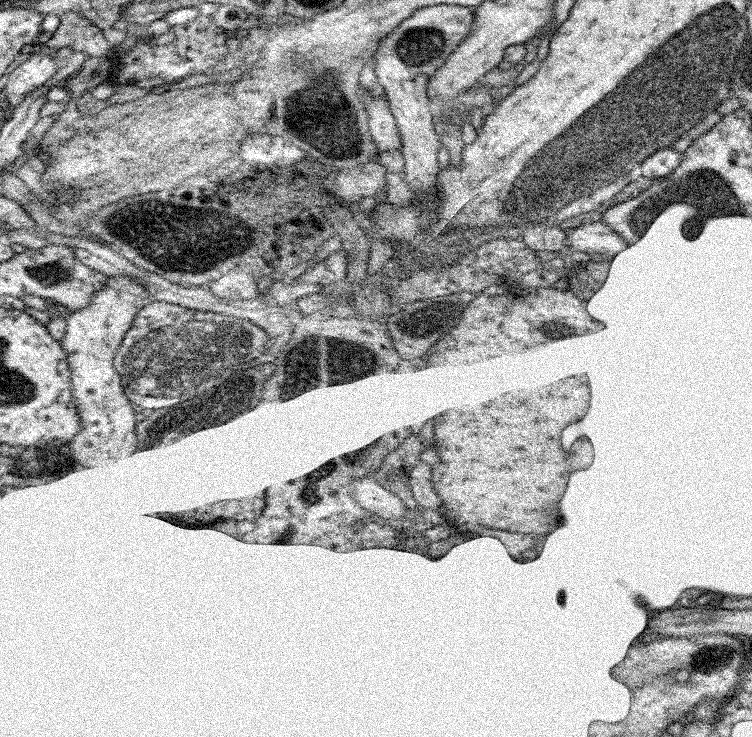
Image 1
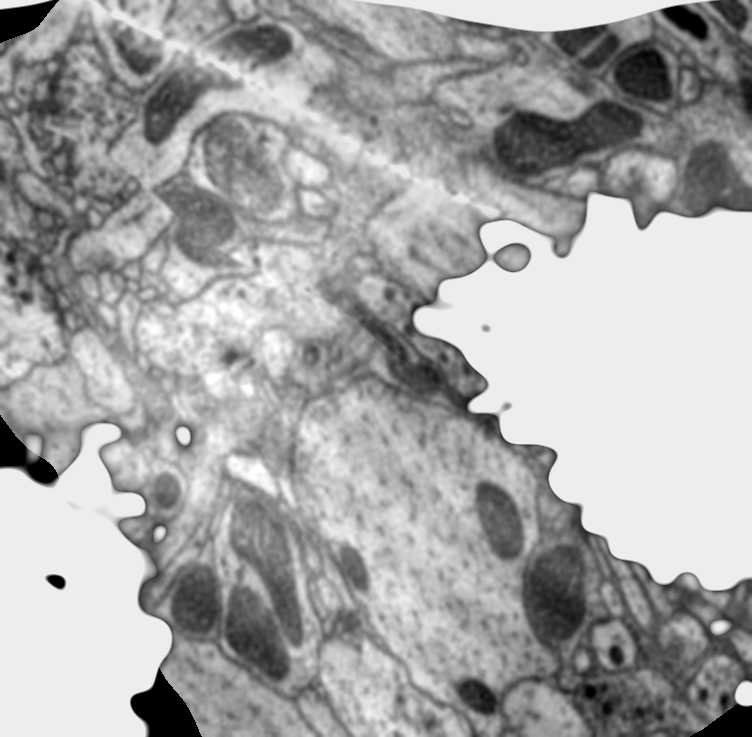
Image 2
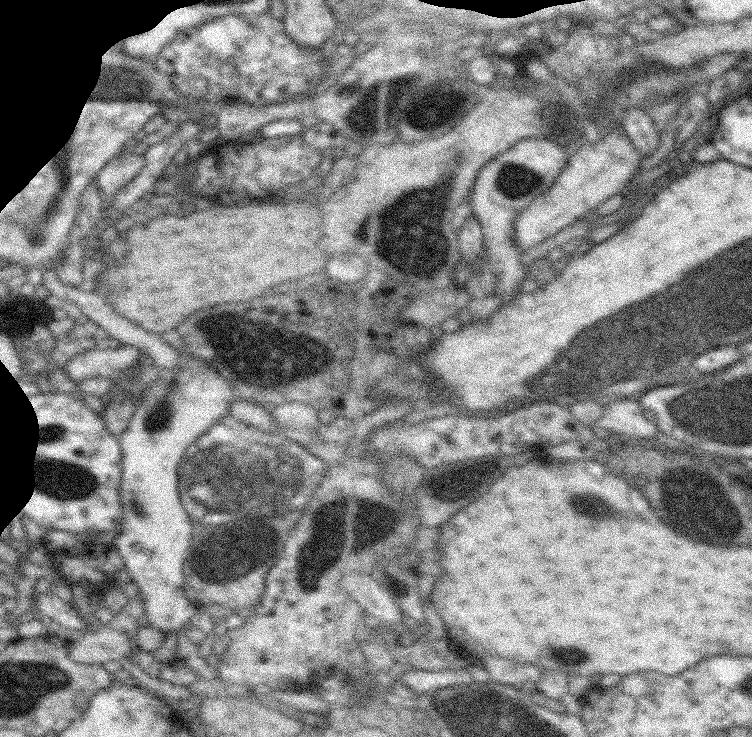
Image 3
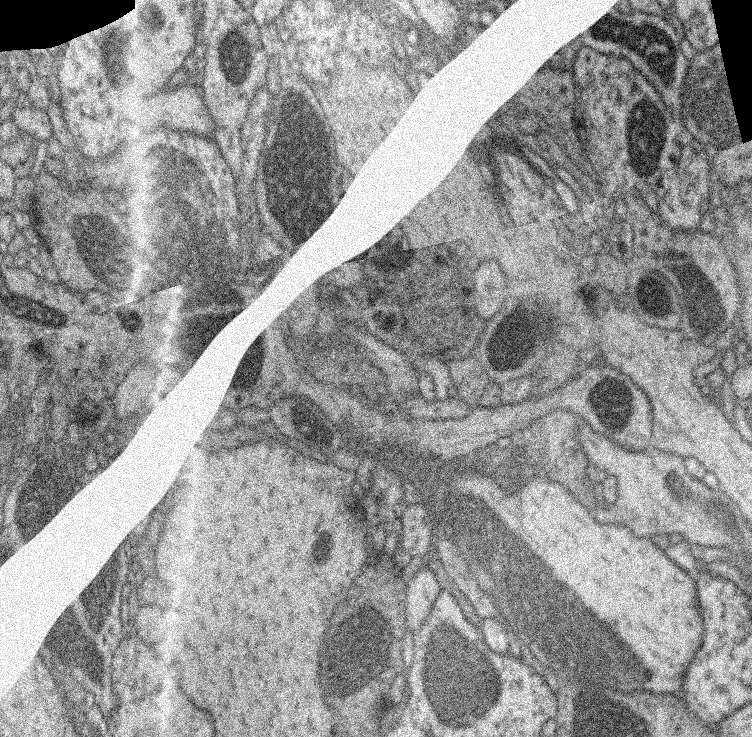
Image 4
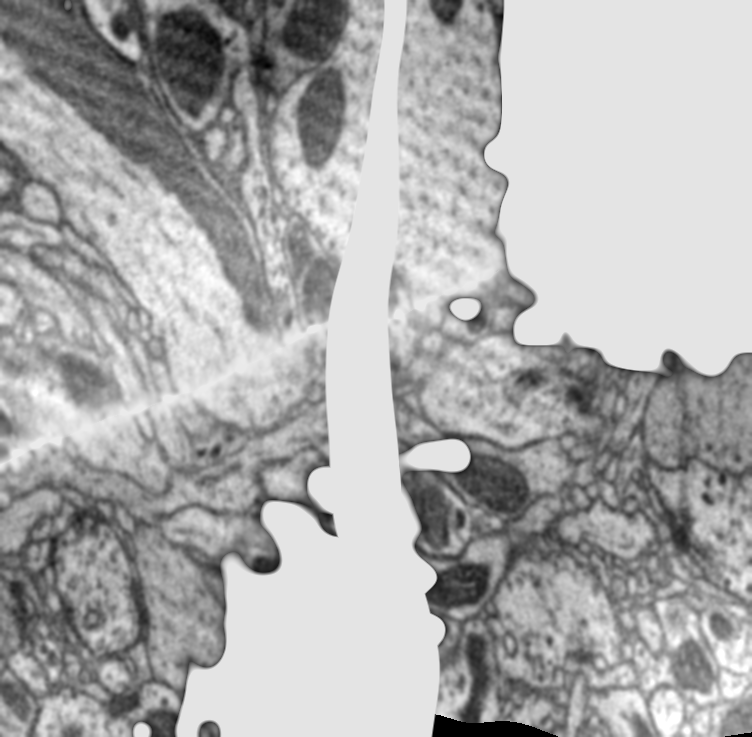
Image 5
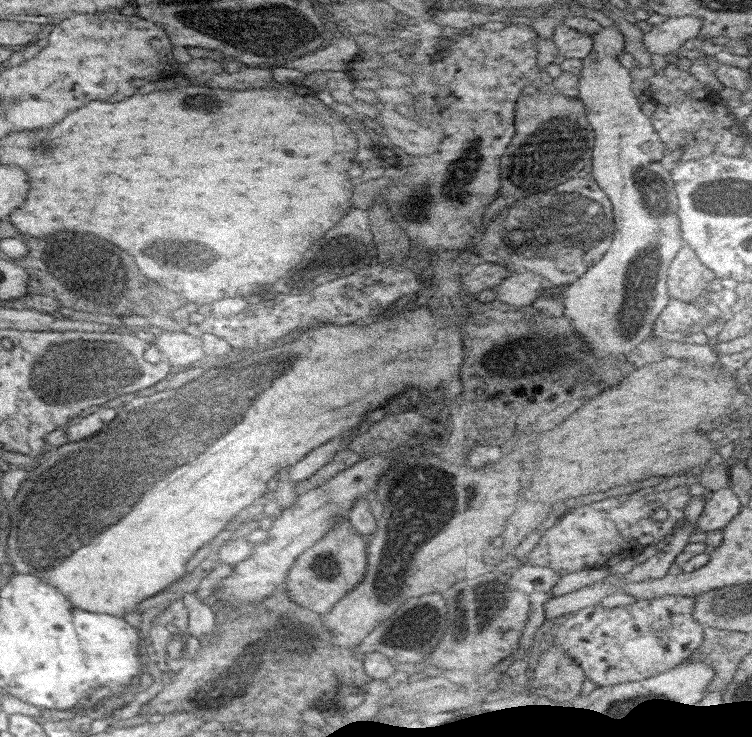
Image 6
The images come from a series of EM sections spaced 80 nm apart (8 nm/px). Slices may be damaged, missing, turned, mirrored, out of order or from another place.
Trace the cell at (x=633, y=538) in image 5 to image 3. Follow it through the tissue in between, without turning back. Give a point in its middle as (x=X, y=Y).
(x=157, y=534)

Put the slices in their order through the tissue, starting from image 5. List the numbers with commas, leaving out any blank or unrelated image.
5, 2, 6, 3, 1, 4

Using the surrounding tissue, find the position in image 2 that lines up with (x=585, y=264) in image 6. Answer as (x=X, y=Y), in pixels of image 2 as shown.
(x=264, y=125)

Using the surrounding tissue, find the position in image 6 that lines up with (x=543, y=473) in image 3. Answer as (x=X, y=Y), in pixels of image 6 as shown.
(x=253, y=281)

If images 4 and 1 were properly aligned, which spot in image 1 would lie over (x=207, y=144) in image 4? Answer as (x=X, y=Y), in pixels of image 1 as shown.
(x=130, y=318)

